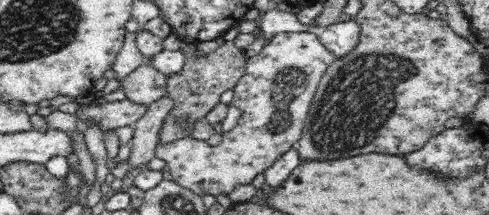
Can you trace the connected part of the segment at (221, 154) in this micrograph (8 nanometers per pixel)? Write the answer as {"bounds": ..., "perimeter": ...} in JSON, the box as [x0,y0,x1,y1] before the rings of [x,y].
{"bounds":[155,29,338,194],"perimeter":[[[309,29],[295,33],[278,33],[277,36],[257,56],[247,59],[244,75],[239,84],[233,88],[234,98],[232,103],[240,110],[237,125],[231,131],[225,132],[219,145],[211,147],[207,142],[187,137],[178,139],[165,145],[157,144],[155,157],[165,159],[167,169],[173,182],[185,189],[199,194],[229,193],[237,184],[250,184],[253,179],[291,146],[296,146],[302,134],[302,127],[309,114],[314,93],[320,83],[327,67],[338,58],[315,36]]]}

